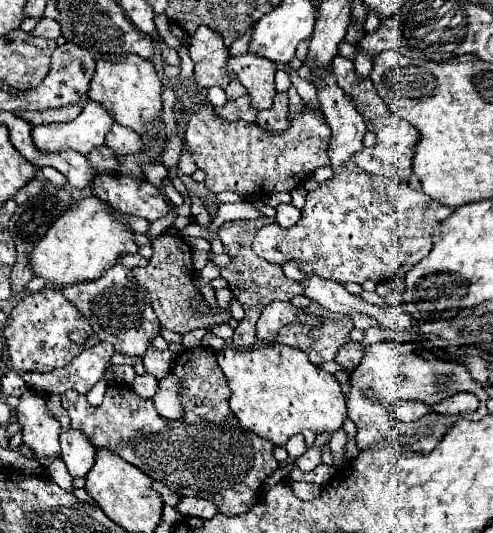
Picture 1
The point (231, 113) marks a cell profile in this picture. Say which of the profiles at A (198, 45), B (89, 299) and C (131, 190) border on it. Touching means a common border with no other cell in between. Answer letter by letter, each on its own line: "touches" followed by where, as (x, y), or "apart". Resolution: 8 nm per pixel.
A: touches (238, 97)
B: apart
C: apart

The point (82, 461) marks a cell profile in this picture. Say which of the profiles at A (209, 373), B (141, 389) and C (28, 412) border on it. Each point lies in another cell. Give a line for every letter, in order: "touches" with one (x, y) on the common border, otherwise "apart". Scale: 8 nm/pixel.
A: touches (85, 437)
B: apart
C: touches (60, 443)

